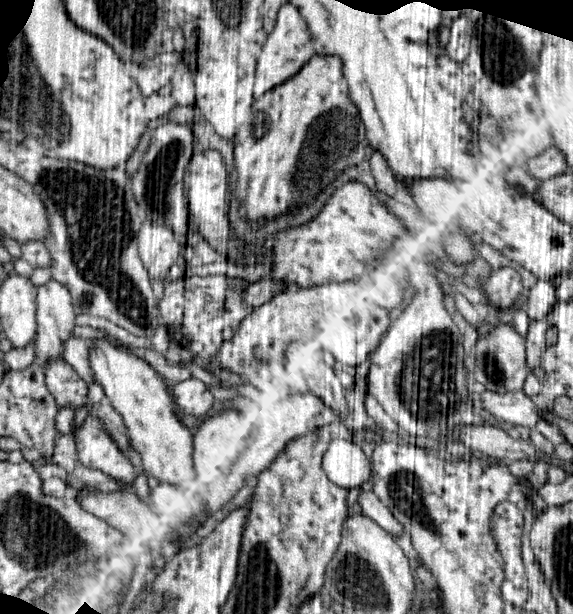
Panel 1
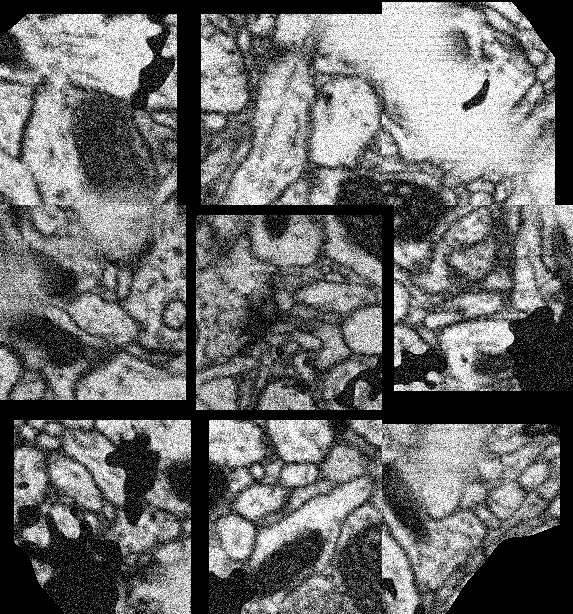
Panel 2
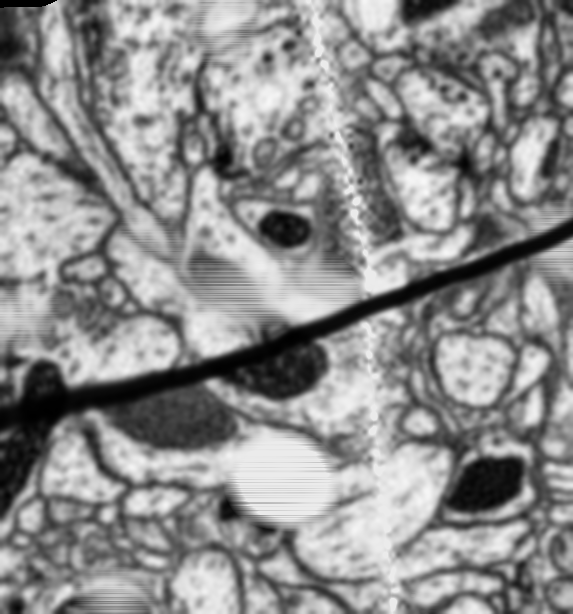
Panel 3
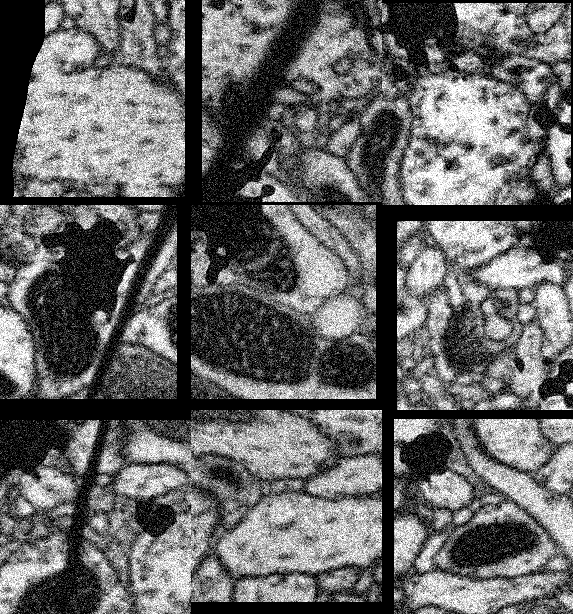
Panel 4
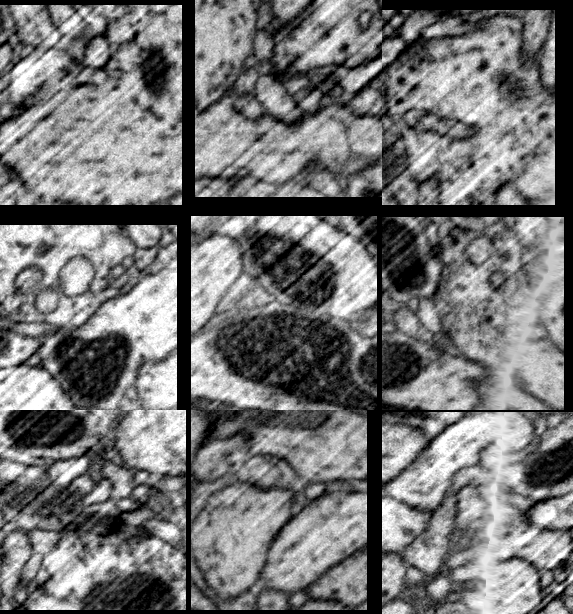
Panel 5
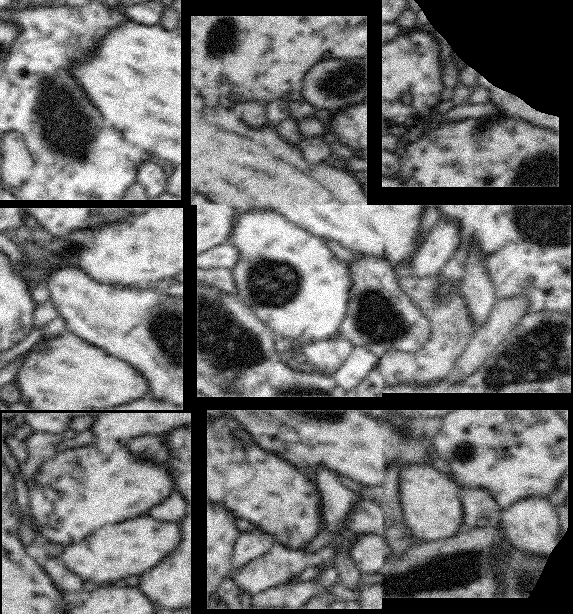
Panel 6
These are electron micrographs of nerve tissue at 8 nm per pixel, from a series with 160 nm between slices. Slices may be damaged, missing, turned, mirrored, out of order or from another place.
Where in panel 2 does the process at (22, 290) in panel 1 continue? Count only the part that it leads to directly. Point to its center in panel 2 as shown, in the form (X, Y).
(63, 472)

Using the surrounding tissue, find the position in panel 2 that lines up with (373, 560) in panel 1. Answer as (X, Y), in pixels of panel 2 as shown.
(464, 338)

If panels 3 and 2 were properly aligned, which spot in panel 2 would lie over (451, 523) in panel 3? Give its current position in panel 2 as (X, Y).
(162, 484)

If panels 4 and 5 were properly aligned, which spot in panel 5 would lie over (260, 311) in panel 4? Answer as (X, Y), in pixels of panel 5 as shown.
(291, 330)

